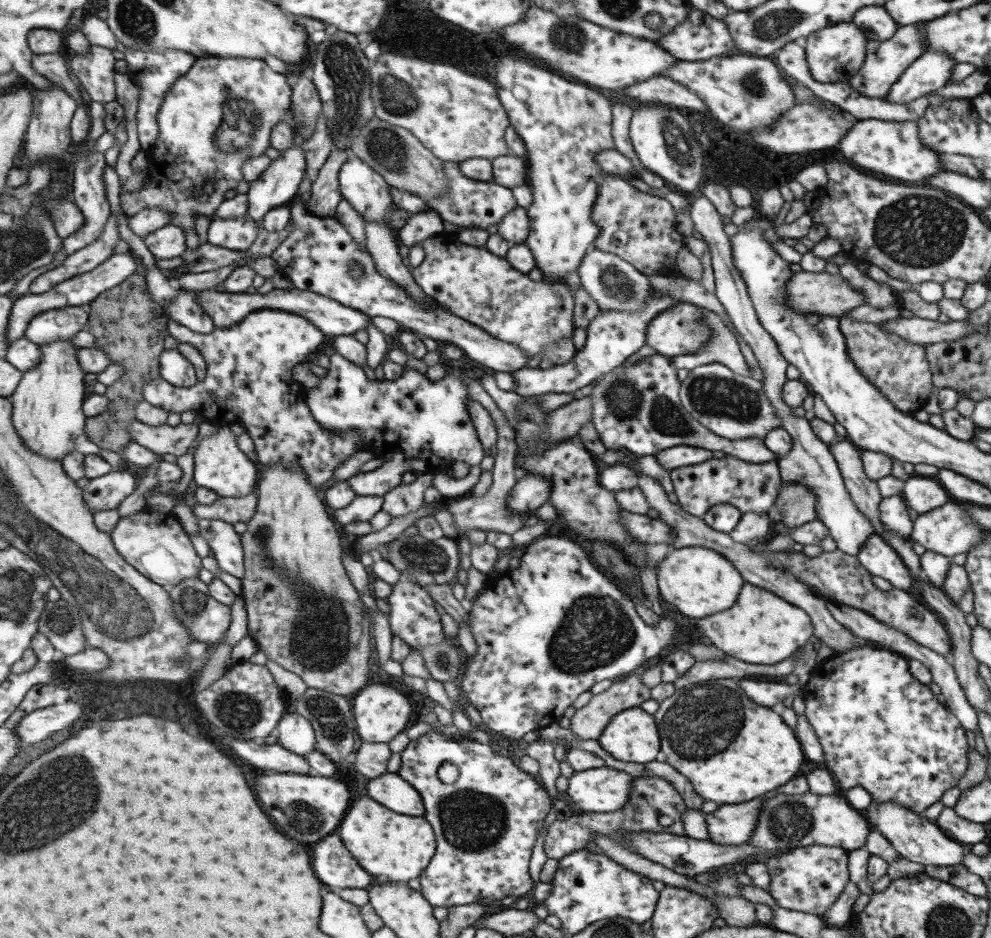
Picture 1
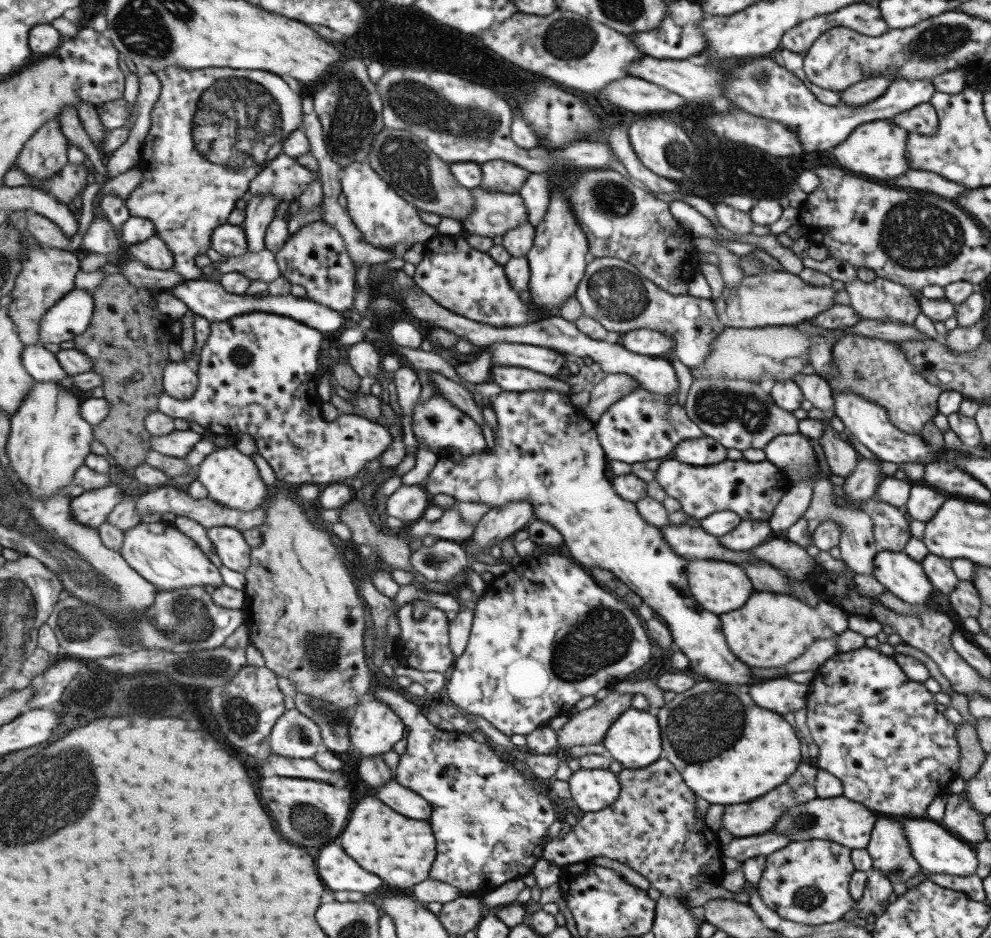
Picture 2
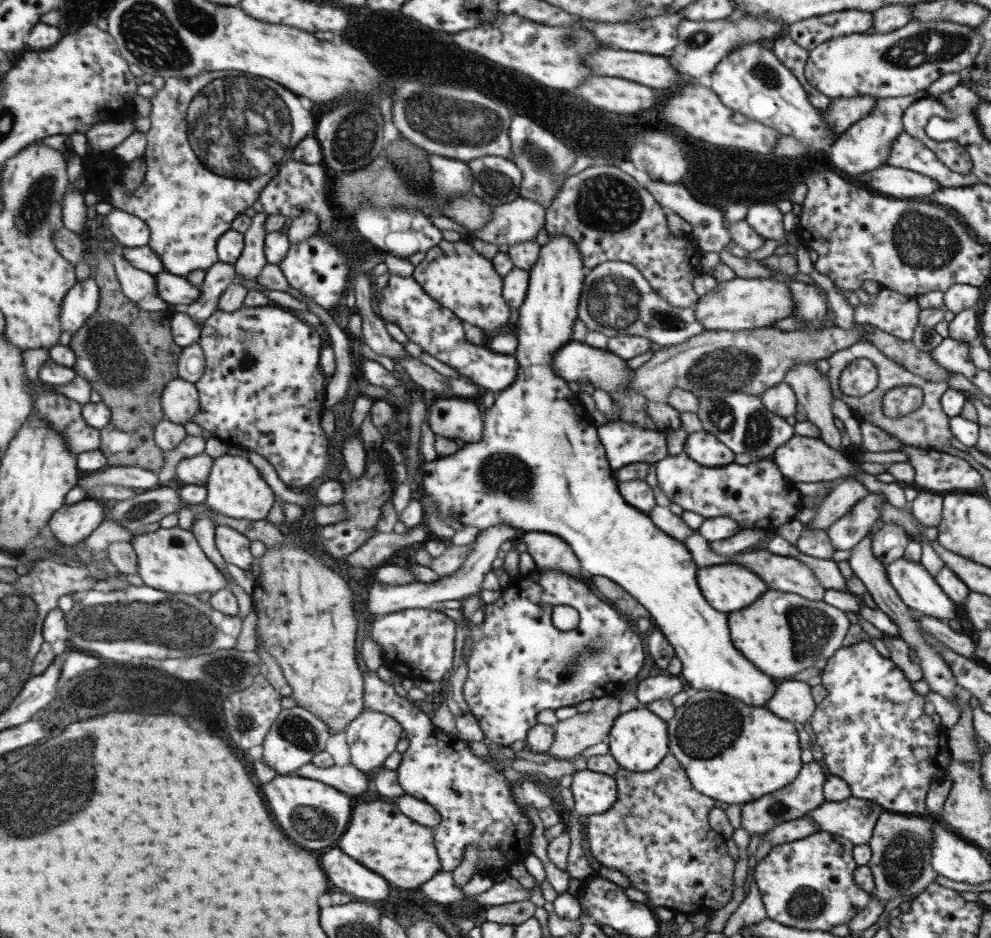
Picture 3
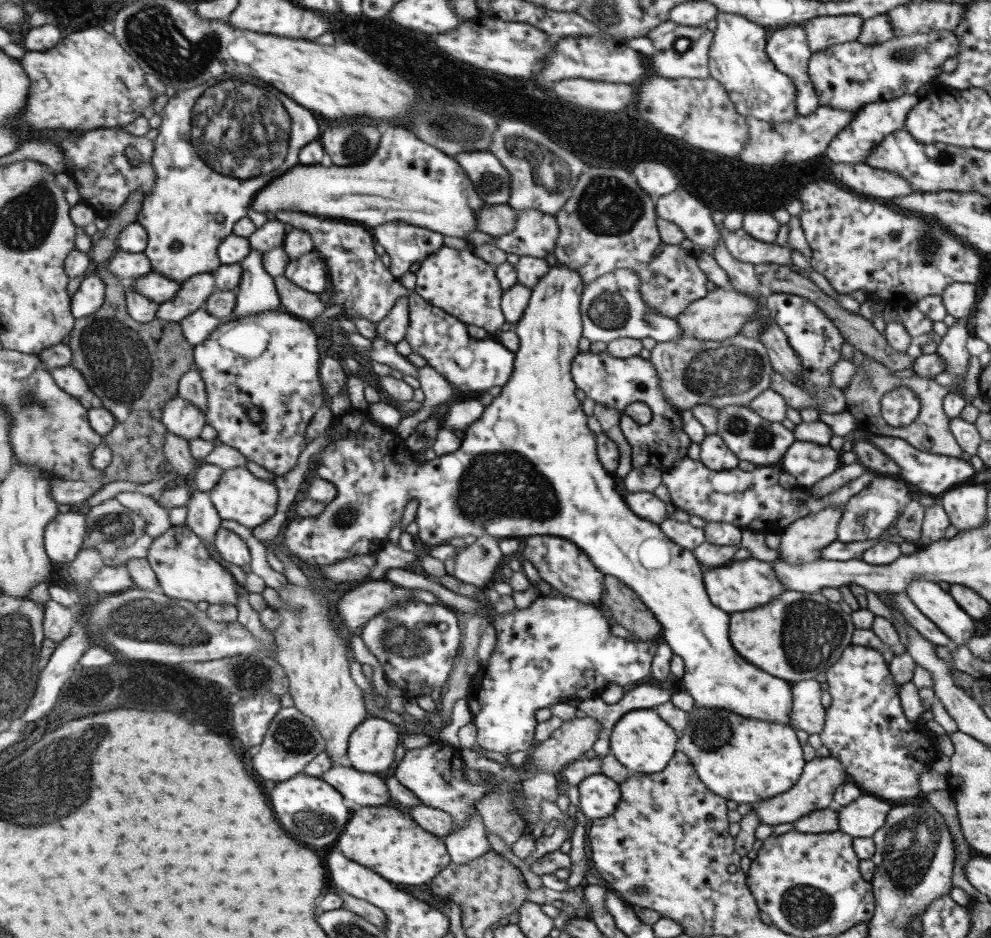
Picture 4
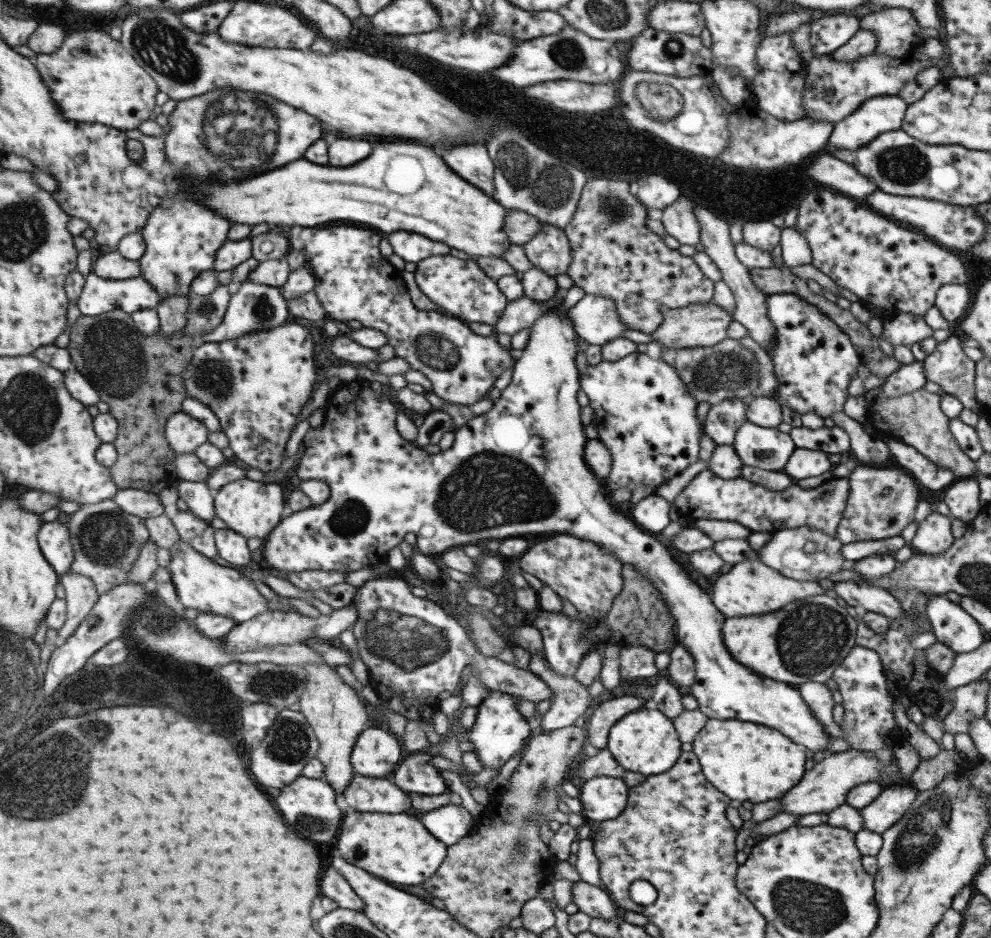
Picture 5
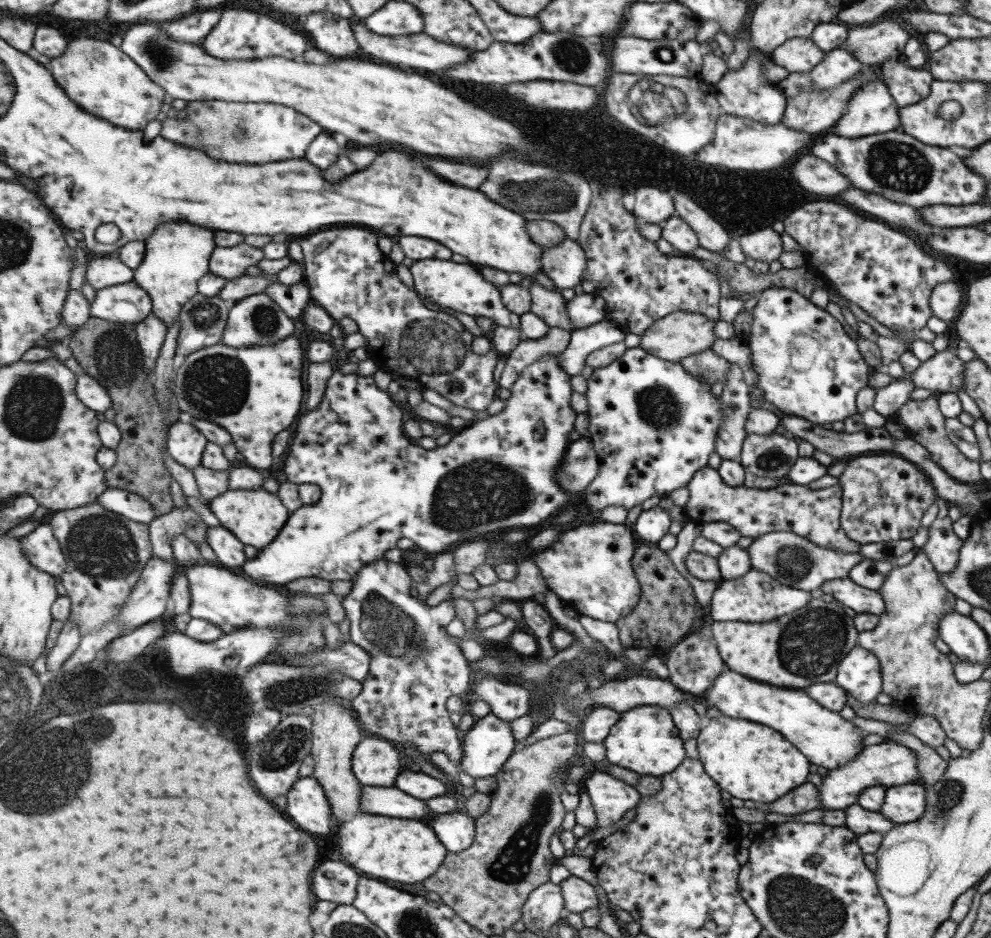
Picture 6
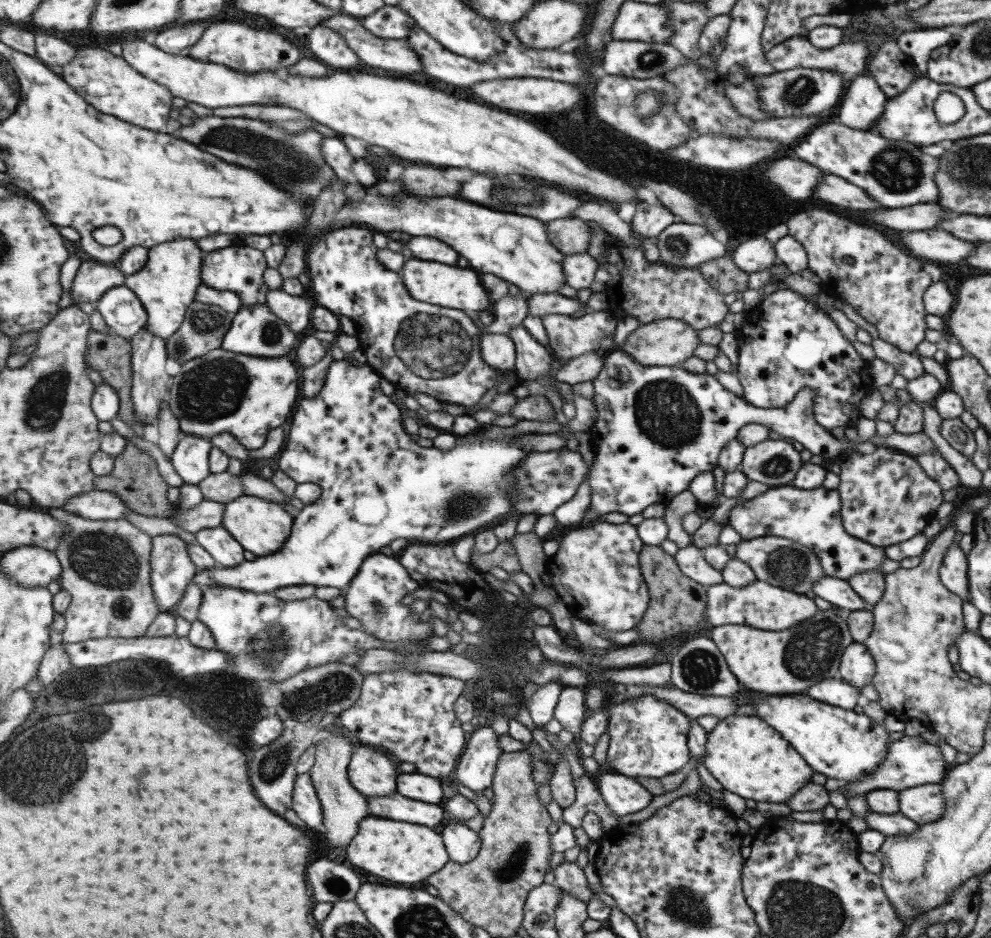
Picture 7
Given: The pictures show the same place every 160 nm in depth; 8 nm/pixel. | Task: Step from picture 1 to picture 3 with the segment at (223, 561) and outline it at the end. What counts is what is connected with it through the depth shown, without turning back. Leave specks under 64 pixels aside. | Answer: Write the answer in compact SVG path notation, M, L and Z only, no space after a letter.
M223 525L216 529L215 534L216 546L228 563L250 570L251 564L257 562L251 554L251 540L245 533Z

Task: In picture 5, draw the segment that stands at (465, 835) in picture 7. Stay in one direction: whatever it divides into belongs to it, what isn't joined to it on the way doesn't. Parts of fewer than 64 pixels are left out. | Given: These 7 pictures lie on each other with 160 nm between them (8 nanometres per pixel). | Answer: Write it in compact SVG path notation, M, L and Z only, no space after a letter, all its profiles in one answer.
M455 804L429 810L423 816L423 822L427 824L427 832L431 832L433 836L439 836L439 840L443 840L443 844L448 847L458 843L467 835L473 821L465 808Z

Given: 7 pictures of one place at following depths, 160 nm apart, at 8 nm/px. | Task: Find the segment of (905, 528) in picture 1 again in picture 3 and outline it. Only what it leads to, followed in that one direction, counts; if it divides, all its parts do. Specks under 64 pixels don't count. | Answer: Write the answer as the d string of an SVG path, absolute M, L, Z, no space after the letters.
M883 523L875 534L870 534L870 538L871 553L881 565L902 558L907 543L911 540L903 531L903 526L895 523Z

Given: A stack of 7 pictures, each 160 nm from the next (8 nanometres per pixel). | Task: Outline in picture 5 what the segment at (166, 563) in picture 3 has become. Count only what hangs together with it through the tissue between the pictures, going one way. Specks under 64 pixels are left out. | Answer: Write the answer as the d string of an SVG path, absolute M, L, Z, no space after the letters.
M183 540L169 552L171 562L165 567L171 570L173 584L185 608L196 608L200 613L222 614L234 618L237 623L246 623L269 610L269 600L259 592L255 582L241 574L239 569L227 567L227 564L222 566Z

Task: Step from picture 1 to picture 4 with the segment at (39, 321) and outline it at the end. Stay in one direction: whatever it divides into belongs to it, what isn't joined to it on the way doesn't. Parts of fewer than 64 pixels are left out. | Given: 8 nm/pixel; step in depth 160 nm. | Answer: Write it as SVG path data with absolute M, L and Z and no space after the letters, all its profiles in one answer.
M101 274L84 277L78 290L72 296L72 311L80 319L95 314L106 299L106 282Z

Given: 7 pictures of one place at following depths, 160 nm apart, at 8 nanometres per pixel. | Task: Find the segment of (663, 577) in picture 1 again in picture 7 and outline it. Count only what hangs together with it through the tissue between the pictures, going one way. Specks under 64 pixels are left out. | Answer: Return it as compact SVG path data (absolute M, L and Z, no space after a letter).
M753 580L751 584L741 588L733 588L723 582L709 586L706 588L706 602L704 615L707 625L712 627L732 624L779 631L807 620L818 611L814 600L806 598L804 594L788 592L761 580Z

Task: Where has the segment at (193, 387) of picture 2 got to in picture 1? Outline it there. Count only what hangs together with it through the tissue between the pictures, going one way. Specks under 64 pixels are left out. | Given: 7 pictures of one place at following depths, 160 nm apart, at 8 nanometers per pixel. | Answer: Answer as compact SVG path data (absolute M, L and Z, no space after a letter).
M178 349L166 350L160 358L160 373L172 385L191 387L198 383L194 364L187 360Z

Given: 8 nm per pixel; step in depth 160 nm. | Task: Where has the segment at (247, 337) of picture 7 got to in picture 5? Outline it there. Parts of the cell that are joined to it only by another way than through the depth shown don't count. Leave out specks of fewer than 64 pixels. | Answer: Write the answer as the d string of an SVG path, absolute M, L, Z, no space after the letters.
M245 281L237 287L238 291L232 294L230 307L226 312L224 321L215 331L203 336L204 342L223 342L233 340L262 331L271 331L279 326L283 327L289 320L290 311L288 300L283 296L281 288L269 284L257 284L254 281Z

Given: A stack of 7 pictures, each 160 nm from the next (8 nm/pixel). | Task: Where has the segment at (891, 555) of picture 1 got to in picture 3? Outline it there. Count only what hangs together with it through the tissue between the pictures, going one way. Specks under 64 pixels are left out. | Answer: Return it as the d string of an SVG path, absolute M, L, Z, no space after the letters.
M899 558L884 565L887 582L909 609L936 619L956 619L957 607L919 562Z

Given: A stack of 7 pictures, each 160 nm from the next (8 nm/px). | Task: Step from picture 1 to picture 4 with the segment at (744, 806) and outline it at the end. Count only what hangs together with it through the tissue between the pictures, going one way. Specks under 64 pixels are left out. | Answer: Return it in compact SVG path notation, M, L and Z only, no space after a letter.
M815 756L814 759L804 761L798 780L799 784L795 782L795 786L793 786L789 792L785 792L783 796L779 794L779 796L773 796L773 798L769 798L769 800L763 800L757 808L753 806L752 809L755 810L758 816L759 824L775 826L778 824L793 823L795 820L799 820L799 818L810 812L827 808L832 805L831 796L833 796L835 788L849 781L849 778L839 760L831 756Z

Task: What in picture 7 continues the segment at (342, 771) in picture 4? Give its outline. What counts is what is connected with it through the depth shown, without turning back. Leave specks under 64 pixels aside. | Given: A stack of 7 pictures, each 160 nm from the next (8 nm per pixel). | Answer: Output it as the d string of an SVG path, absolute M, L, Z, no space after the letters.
M401 794L371 798L371 808L373 808L373 814L377 816L387 816L389 820L423 824L427 828L433 828L443 820L443 810L437 804L411 800Z

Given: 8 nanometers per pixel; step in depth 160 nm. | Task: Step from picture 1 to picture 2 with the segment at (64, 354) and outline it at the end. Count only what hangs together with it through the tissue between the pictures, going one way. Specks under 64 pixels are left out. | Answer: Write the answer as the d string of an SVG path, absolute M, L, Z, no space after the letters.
M36 381L35 388L29 393L29 396L21 405L21 408L12 416L11 422L12 427L7 451L15 474L23 481L23 484L27 485L27 488L30 488L30 494L33 496L53 496L54 494L66 492L73 486L72 482L74 481L75 475L78 470L86 464L86 458L92 453L91 443L95 440L95 426L82 417L82 402L77 398L77 394L74 394L73 391L71 392L70 389L63 389L58 382Z

